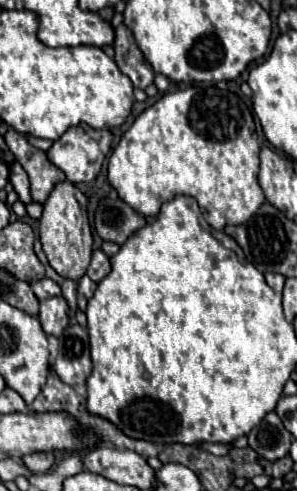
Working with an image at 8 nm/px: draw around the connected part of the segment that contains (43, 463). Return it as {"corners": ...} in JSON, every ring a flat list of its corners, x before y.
{"corners":[[40,451,40,453,30,453,24,455,24,465,32,473,46,473,54,465,54,453,52,451]]}

